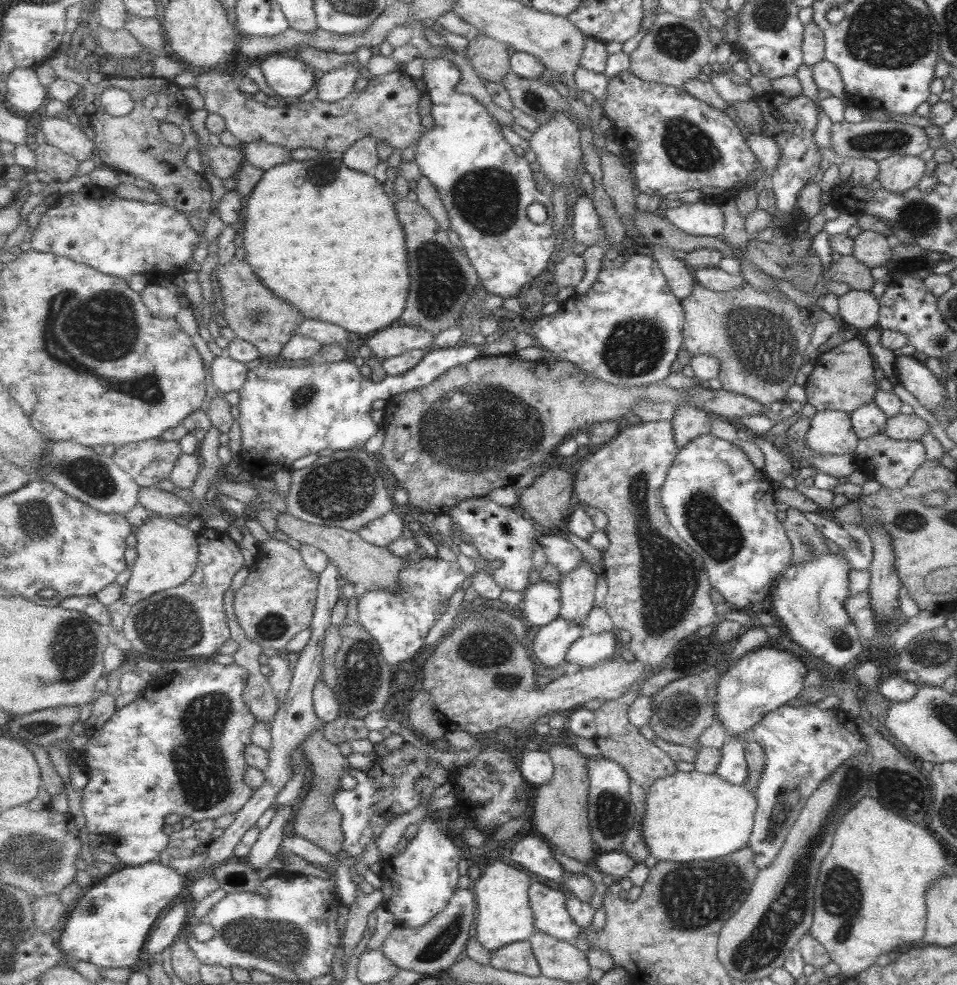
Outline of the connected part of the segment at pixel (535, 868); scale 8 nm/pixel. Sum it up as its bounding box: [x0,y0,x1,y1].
[510,832,565,880]

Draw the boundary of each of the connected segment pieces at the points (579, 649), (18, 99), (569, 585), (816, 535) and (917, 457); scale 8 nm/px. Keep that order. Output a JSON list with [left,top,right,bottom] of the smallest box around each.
[[566,628,619,670],[6,68,48,114],[560,561,597,625],[783,507,828,565],[853,431,926,490]]

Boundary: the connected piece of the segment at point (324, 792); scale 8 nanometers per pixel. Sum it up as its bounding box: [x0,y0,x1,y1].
[294,728,349,854]

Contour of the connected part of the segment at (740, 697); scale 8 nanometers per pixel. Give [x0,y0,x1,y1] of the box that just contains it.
[716,646,809,736]

